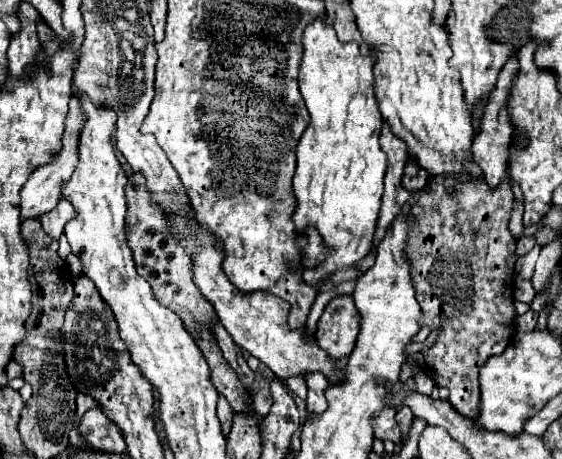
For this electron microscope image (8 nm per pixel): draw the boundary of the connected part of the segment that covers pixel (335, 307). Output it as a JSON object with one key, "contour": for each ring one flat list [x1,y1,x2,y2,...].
{"contour":[[336,296,324,308,316,342,322,350,328,352,334,360,350,356,356,344,356,336,360,332,360,314,352,296]]}

